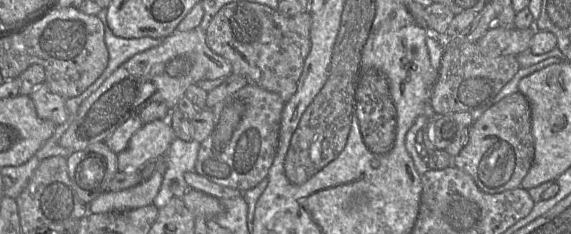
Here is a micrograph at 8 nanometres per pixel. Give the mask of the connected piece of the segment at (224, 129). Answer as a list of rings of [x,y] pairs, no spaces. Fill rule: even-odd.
[[[247,84],[217,103],[211,109],[215,116],[215,127],[212,134],[200,143],[195,172],[214,183],[242,192],[266,179],[278,150],[281,116],[285,104],[278,94],[254,84]]]

